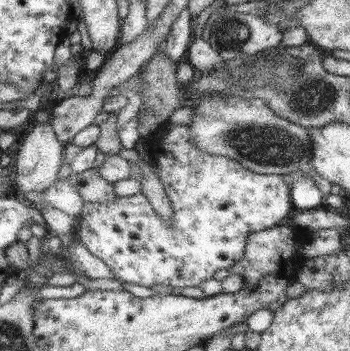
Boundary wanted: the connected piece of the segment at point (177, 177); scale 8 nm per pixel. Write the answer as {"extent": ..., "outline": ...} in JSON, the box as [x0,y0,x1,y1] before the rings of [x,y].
{"extent":[76,125,294,288],"outline":[[[188,125],[175,126],[173,129],[164,127],[156,136],[147,140],[148,145],[152,148],[157,168],[159,168],[159,177],[162,179],[169,198],[172,199],[173,209],[175,210],[171,224],[165,223],[163,218],[157,214],[157,210],[153,208],[153,204],[149,202],[149,198],[145,194],[139,194],[133,197],[117,197],[113,202],[86,202],[83,209],[76,235],[83,242],[84,246],[90,250],[92,254],[101,258],[115,272],[119,281],[132,282],[141,286],[151,287],[155,284],[165,284],[175,288],[189,288],[189,286],[198,286],[201,282],[205,282],[207,278],[213,278],[215,272],[226,268],[229,270],[236,265],[236,262],[245,256],[248,249],[248,239],[253,233],[261,232],[272,227],[281,226],[290,221],[294,212],[293,190],[292,186],[287,183],[282,175],[279,174],[257,174],[253,170],[249,170],[243,166],[238,160],[227,158],[225,156],[217,156],[210,152],[205,152],[198,148],[198,144],[192,140],[190,128]]]}

